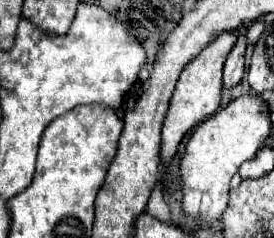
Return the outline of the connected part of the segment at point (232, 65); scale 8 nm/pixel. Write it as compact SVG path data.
M239 30L239 40L225 60L225 68L223 68L223 88L225 90L237 86L239 80L243 78L243 70L245 70L243 56L245 56L245 48L247 48L243 34L245 34L245 30Z

